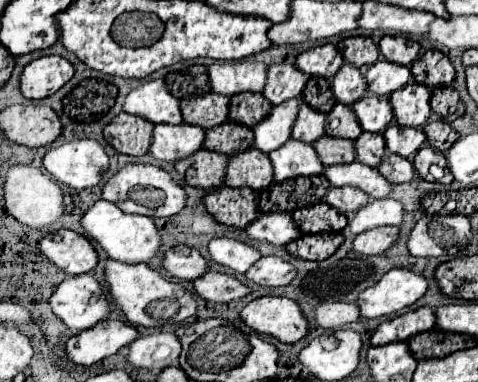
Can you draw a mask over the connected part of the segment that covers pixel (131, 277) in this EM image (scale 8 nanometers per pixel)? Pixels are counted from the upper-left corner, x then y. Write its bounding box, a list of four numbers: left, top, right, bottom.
[105,260,197,328]

